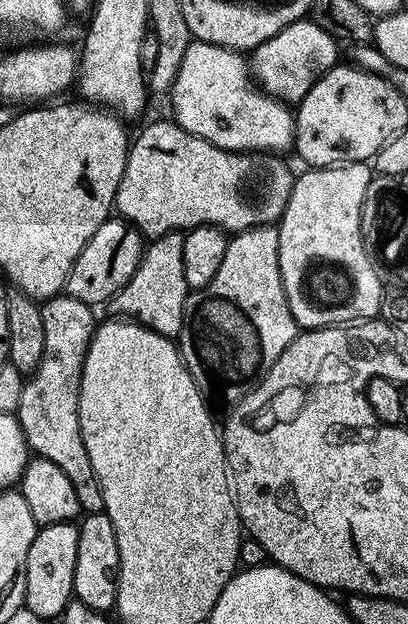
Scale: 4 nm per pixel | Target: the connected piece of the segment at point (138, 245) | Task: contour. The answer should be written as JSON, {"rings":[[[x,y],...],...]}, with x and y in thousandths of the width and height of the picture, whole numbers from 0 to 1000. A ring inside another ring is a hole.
{"rings":[[[267,349],[230,369],[230,381],[201,394],[201,407],[181,420],[167,441],[162,457],[164,473],[191,478],[191,484],[211,484],[228,490],[262,489],[309,452],[338,433],[338,420],[348,413],[358,396],[355,380],[346,378],[336,365],[326,365],[301,349]]]}

